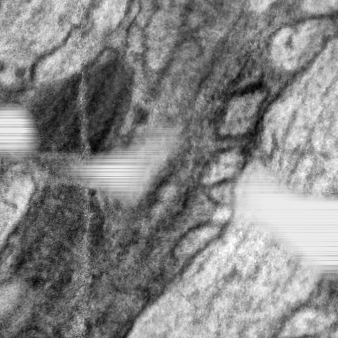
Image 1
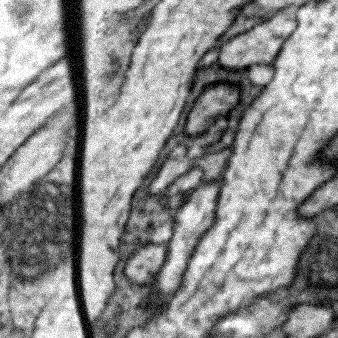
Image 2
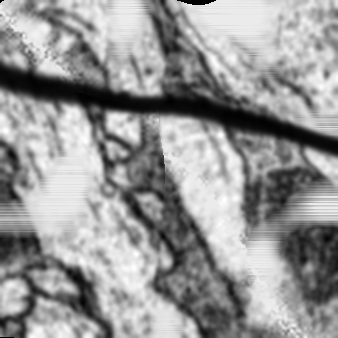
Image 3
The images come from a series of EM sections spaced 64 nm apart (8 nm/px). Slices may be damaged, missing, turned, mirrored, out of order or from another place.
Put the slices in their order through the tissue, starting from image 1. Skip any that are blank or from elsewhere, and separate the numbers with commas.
1, 3, 2

